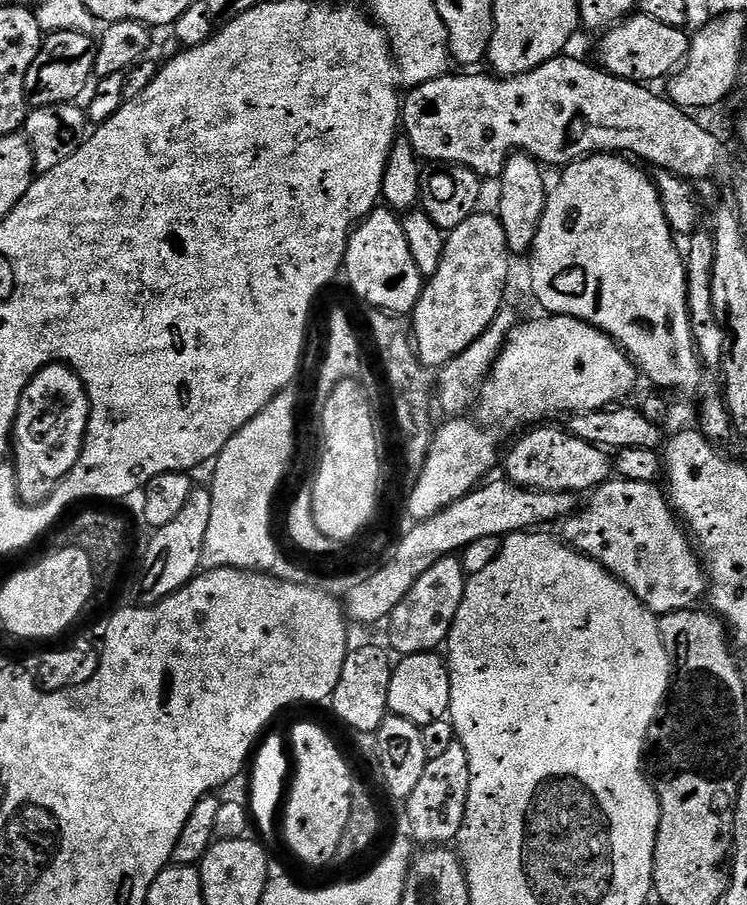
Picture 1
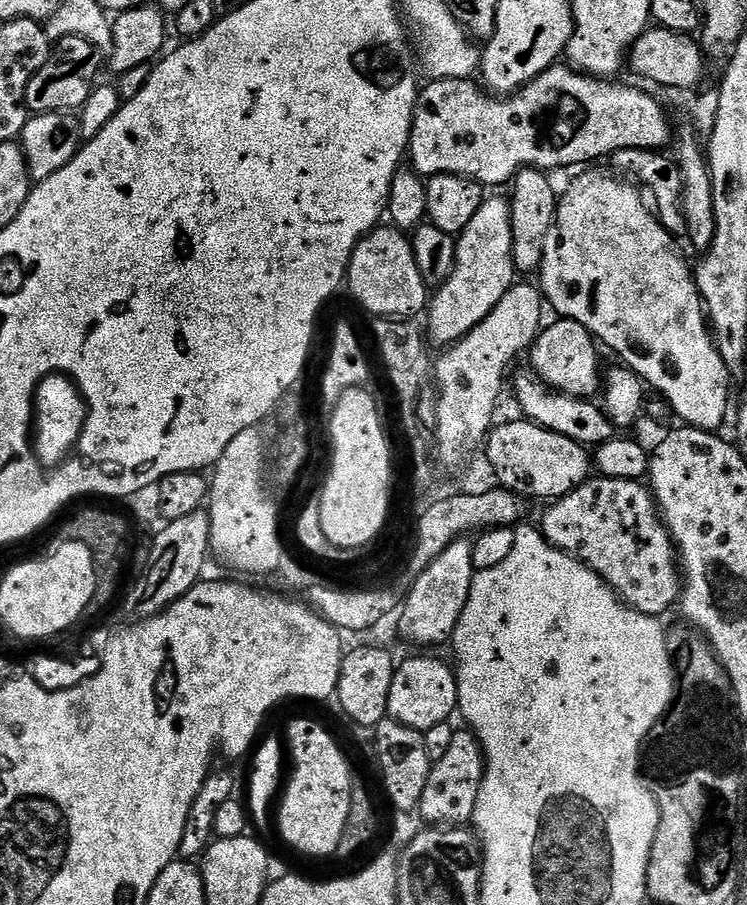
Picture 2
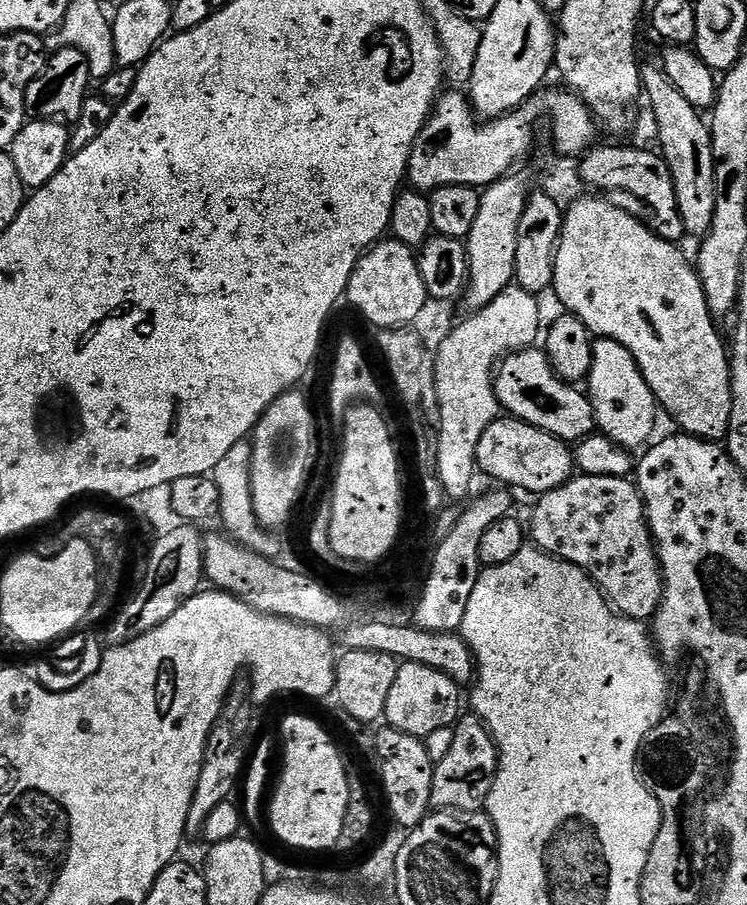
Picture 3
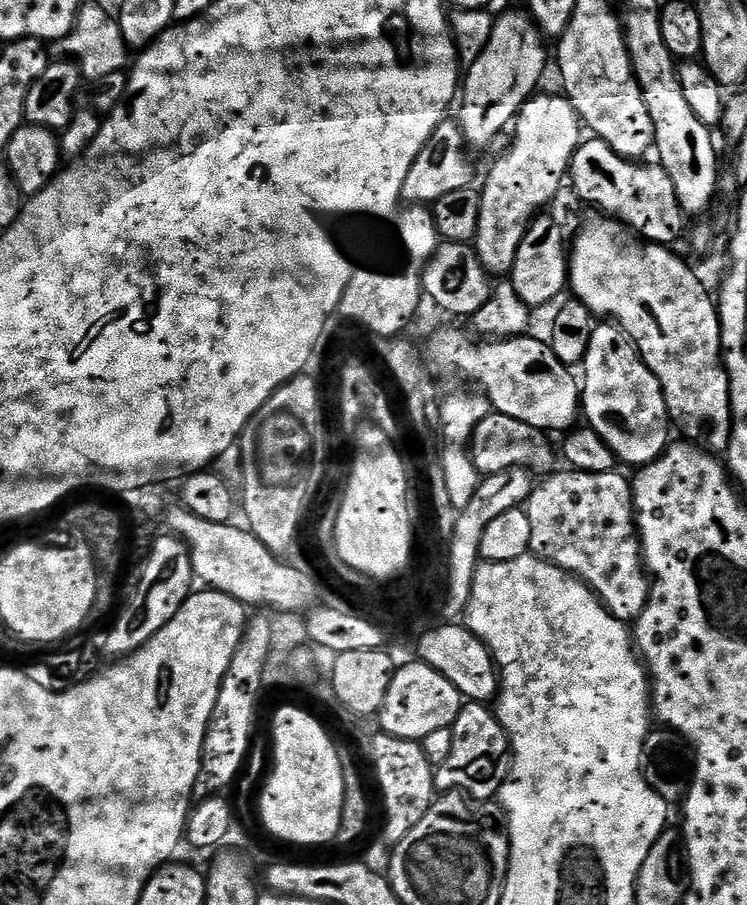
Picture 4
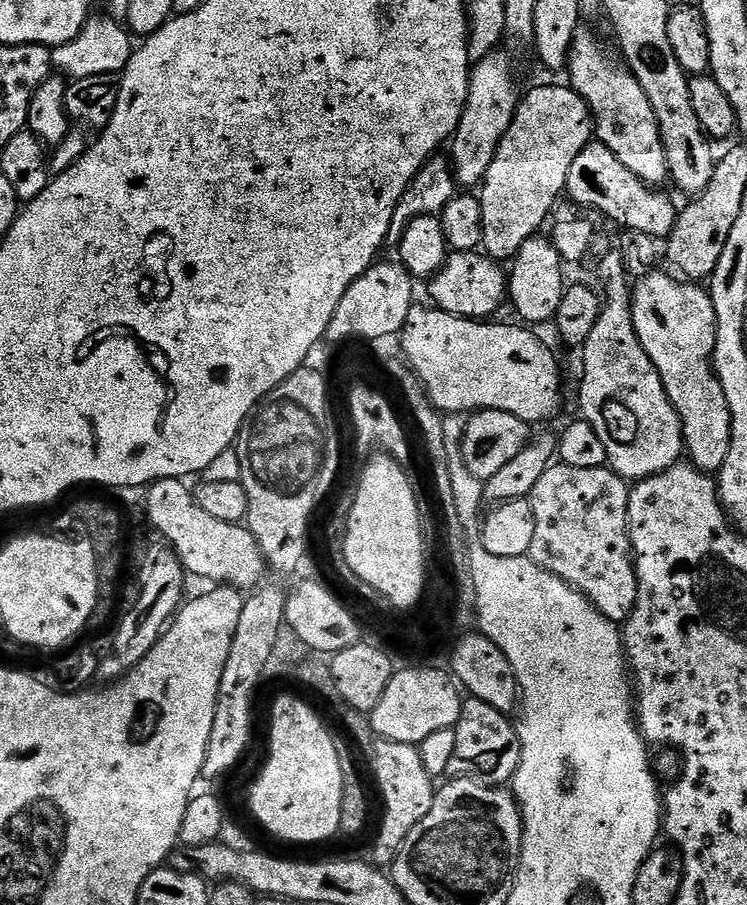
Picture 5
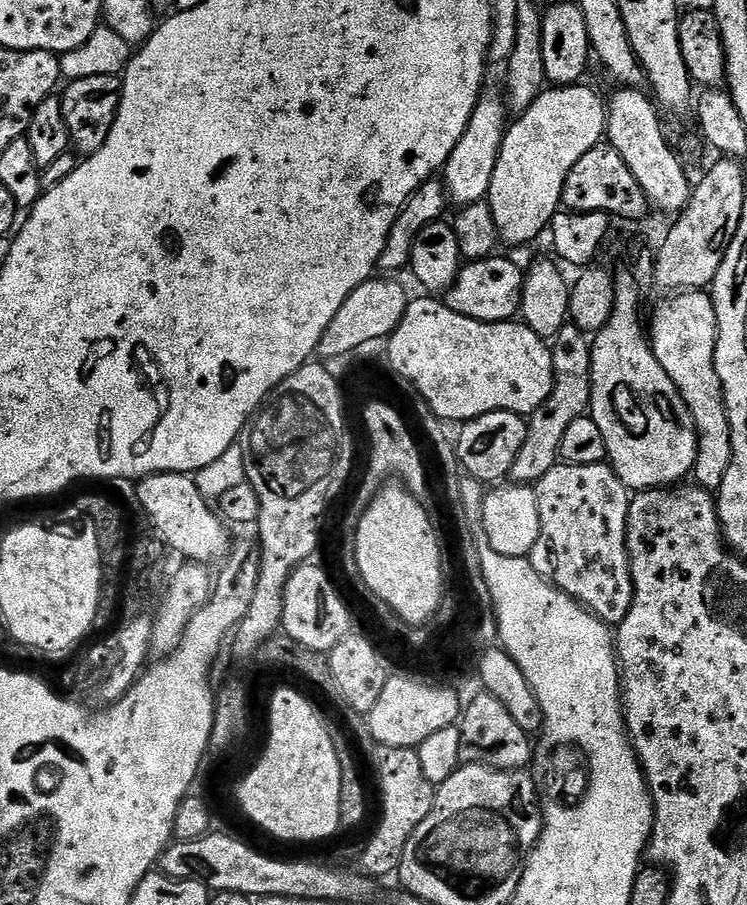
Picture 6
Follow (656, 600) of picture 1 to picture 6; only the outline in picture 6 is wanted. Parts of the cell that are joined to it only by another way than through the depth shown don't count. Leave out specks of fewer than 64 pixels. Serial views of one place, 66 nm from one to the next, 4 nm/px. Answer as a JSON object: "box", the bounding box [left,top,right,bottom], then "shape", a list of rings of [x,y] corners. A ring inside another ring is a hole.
{"box":[530,462,634,626],"shape":[[[558,462],[534,485],[538,498],[540,533],[530,557],[534,570],[558,590],[577,600],[589,612],[609,626],[618,626],[630,614],[634,602],[632,559],[628,557],[628,506],[630,490],[618,478],[611,464],[574,466]]]}

